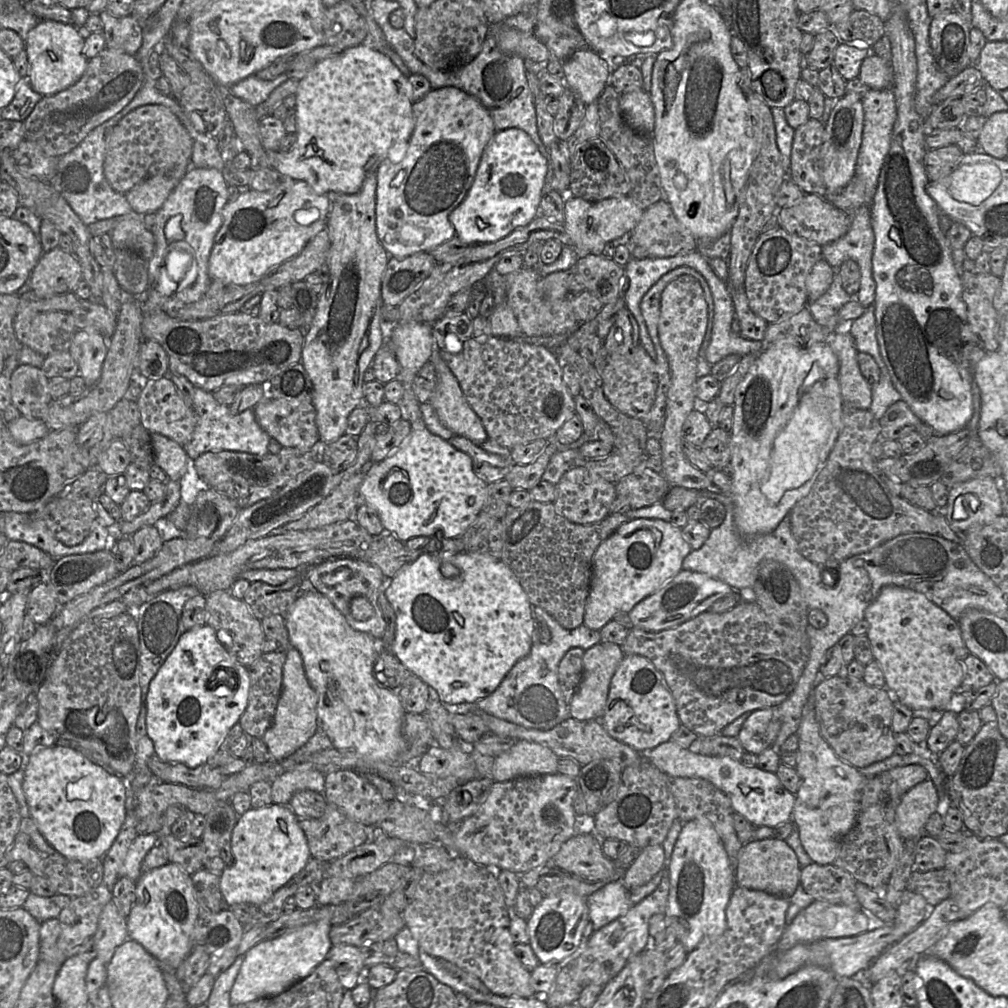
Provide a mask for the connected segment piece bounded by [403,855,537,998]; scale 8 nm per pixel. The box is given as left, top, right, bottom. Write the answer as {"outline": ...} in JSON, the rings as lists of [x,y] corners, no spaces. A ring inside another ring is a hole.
{"outline":[[[457,855],[450,868],[438,873],[423,873],[413,899],[403,911],[403,918],[405,926],[417,940],[420,951],[439,960],[449,961],[475,975],[492,994],[523,998],[537,995],[530,984],[531,972],[524,968],[514,953],[508,906],[493,868]]]}

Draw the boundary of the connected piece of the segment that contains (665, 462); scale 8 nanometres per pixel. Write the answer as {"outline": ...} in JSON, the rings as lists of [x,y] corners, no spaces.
{"outline":[[[681,275],[671,281],[661,296],[658,334],[661,346],[668,358],[670,386],[666,401],[666,420],[659,433],[662,454],[662,472],[671,487],[685,487],[706,491],[706,475],[686,458],[682,448],[683,426],[692,410],[701,405],[696,399],[695,385],[698,356],[708,323],[708,306],[700,282],[691,275]]]}

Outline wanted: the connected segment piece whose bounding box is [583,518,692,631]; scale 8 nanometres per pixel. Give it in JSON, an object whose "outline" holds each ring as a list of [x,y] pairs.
{"outline":[[[638,518],[623,523],[597,547],[593,555],[583,624],[599,631],[617,614],[628,614],[637,603],[676,576],[691,551],[682,529],[670,521]]]}

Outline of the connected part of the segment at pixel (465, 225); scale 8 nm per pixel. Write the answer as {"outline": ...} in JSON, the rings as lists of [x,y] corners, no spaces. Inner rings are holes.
{"outline":[[[517,128],[497,131],[484,149],[473,184],[466,197],[449,214],[449,221],[456,231],[456,237],[468,246],[488,244],[505,238],[517,228],[527,226],[539,214],[547,170],[547,159],[525,131]]]}

